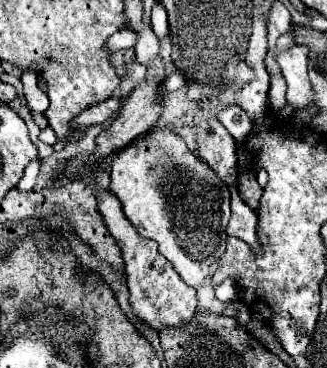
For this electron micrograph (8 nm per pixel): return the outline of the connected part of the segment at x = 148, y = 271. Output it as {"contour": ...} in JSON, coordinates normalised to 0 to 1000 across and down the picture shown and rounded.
{"contour":[[[294,511],[287,533],[330,630],[373,679],[373,701],[385,717],[385,766],[398,783],[398,826],[410,837],[410,853],[477,897],[575,875],[599,848],[599,788],[550,755],[532,723],[514,717],[514,707],[483,685],[477,658],[440,652],[422,636],[410,609],[379,587],[373,549],[355,538],[355,527],[343,527],[330,511]]]}

